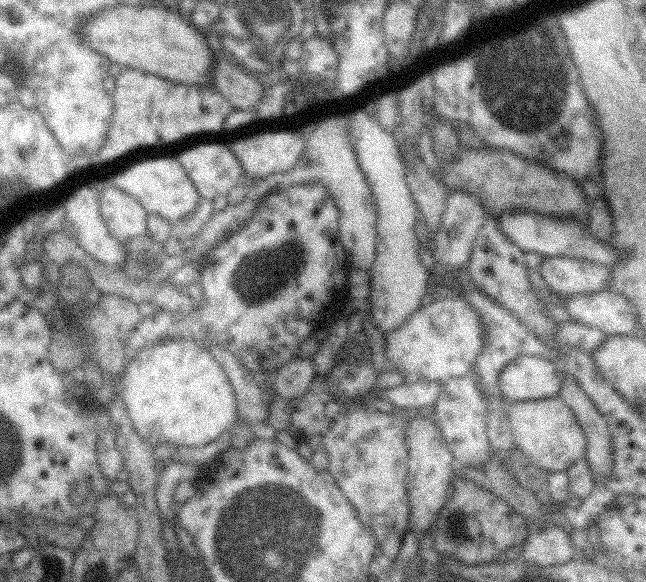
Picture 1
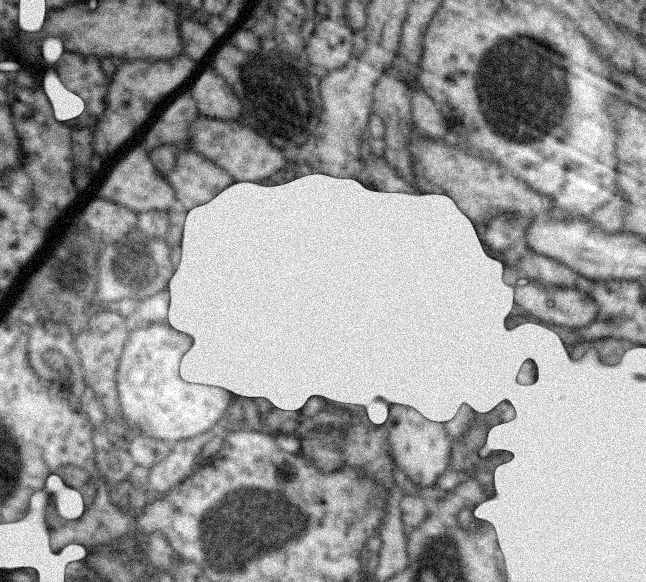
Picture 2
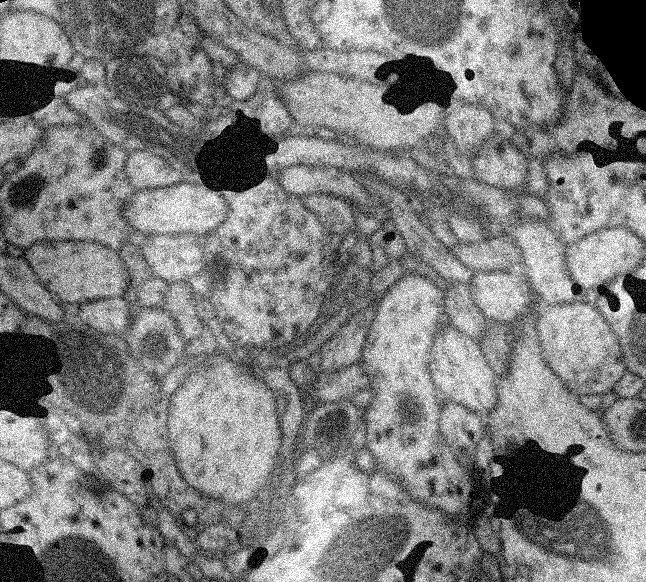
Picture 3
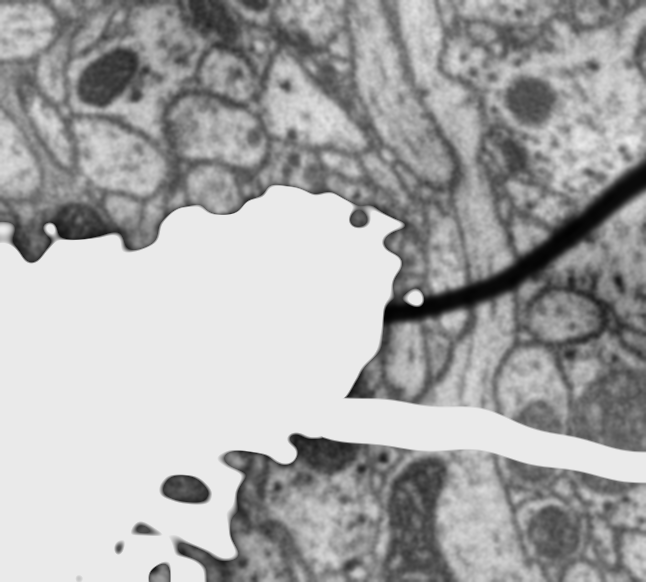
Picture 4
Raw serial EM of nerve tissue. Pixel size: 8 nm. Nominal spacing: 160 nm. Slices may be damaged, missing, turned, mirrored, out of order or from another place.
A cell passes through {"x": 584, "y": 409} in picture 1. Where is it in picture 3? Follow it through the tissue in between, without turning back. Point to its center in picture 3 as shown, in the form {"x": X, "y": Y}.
{"x": 544, "y": 255}

